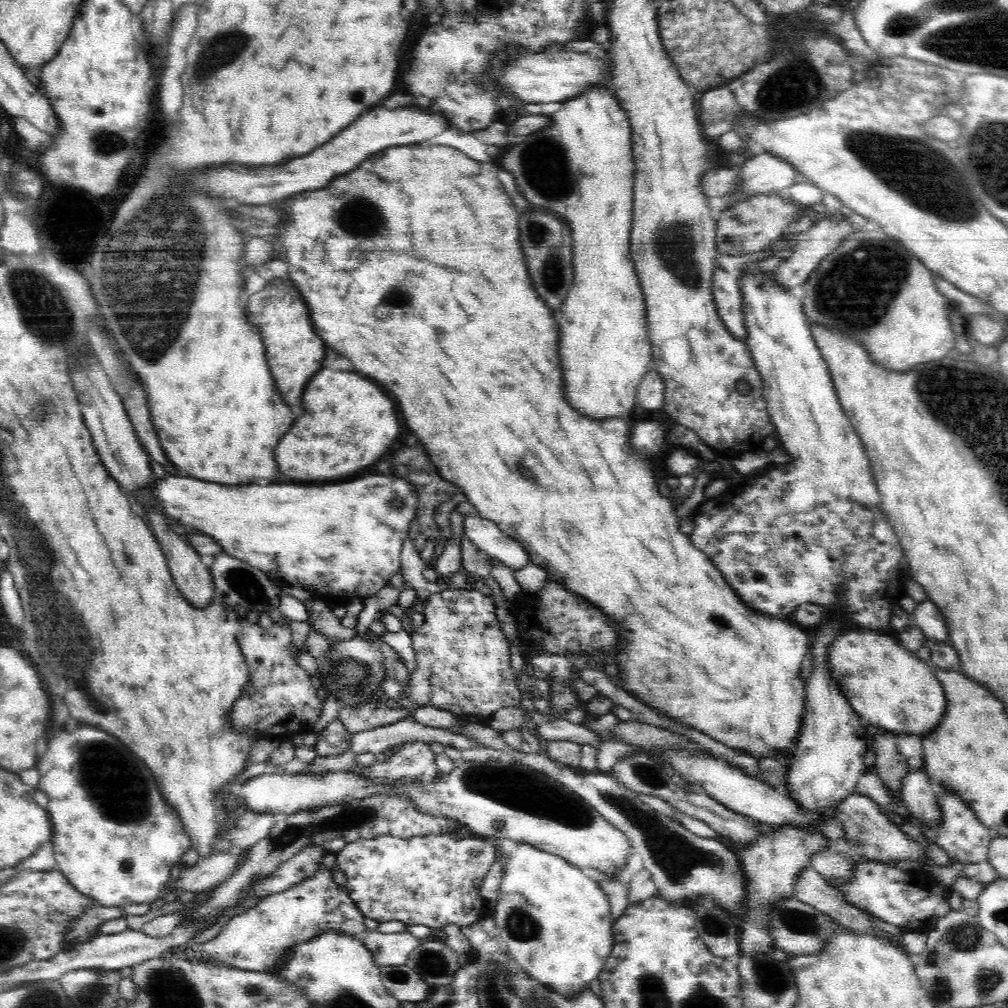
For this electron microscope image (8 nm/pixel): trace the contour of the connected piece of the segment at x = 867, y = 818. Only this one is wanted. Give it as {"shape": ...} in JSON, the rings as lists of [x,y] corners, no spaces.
{"shape":[[[854,792],[850,797],[844,798],[844,802],[840,802],[836,808],[830,809],[828,813],[844,827],[844,835],[850,848],[862,852],[868,859],[884,862],[905,860],[927,862],[924,849],[894,823],[890,823],[888,817],[880,810],[880,806],[868,796]]]}

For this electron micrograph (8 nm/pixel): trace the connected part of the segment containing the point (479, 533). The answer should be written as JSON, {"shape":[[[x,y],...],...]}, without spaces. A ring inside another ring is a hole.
{"shape":[[[475,515],[464,516],[464,532],[475,546],[497,558],[513,571],[530,564],[530,555],[518,541],[503,533],[491,520]]]}

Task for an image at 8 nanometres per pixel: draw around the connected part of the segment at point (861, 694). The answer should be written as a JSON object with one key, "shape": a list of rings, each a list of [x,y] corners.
{"shape":[[[860,629],[840,633],[828,652],[828,658],[831,675],[838,683],[839,690],[865,725],[880,728],[880,732],[918,736],[926,736],[940,725],[947,701],[942,684],[933,674],[932,666],[922,662],[915,653],[904,648],[885,632]]]}

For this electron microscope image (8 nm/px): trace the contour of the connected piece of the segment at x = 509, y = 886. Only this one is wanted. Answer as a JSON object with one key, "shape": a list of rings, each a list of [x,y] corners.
{"shape":[[[520,841],[511,853],[507,853],[502,849],[499,853],[500,856],[498,857],[501,857],[501,862],[503,862],[504,868],[502,871],[502,882],[500,883],[498,891],[497,904],[492,919],[494,920],[495,926],[498,928],[498,932],[500,932],[500,940],[506,944],[507,953],[512,959],[520,964],[520,968],[524,969],[532,979],[542,982],[548,989],[552,989],[552,991],[556,991],[556,993],[562,995],[577,995],[582,991],[589,990],[587,986],[588,982],[598,978],[608,955],[614,948],[611,906],[606,893],[600,888],[598,883],[592,881],[589,877],[586,877],[581,868],[569,863],[557,854],[547,853],[530,843]]]}

